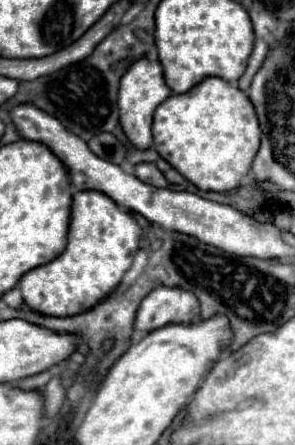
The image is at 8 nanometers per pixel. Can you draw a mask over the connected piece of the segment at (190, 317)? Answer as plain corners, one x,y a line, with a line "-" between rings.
155,287
139,305
135,329
149,333
169,323
191,325
199,315
199,301
193,293
177,287

